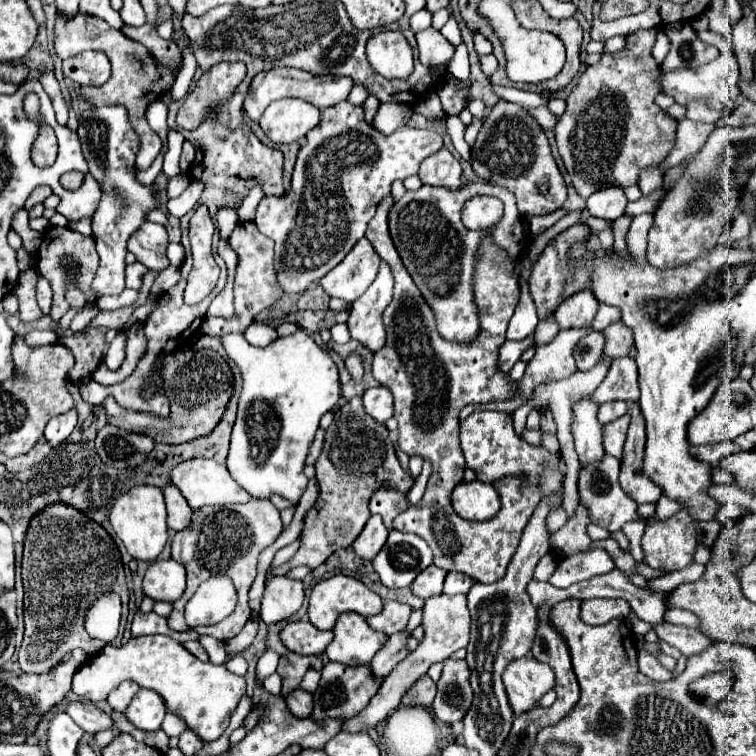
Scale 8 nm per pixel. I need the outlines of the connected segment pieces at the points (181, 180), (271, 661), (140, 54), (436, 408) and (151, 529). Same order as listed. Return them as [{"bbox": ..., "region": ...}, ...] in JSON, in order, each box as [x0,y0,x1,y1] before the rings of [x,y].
[{"bbox":[168,177,190,199],"region":[[[172,177],[172,179],[168,181],[168,197],[170,197],[170,199],[178,197],[188,185],[190,185],[190,181],[188,181],[186,177]]]},{"bbox":[256,649,280,681],"region":[[[270,649],[264,651],[264,655],[258,659],[258,665],[256,665],[256,673],[258,673],[258,679],[260,681],[276,671],[278,659],[280,659],[280,655],[276,651],[270,651]]]},{"bbox":[56,13,182,169],"region":[[[80,13],[68,21],[58,17],[56,19],[56,53],[60,57],[72,57],[72,55],[78,55],[80,51],[86,51],[86,49],[102,51],[110,59],[112,79],[102,87],[82,86],[81,96],[88,99],[92,107],[94,105],[112,105],[112,103],[126,105],[126,109],[130,113],[130,121],[132,121],[136,133],[142,137],[142,149],[136,157],[136,165],[138,165],[138,169],[148,169],[152,165],[152,161],[158,157],[162,141],[150,129],[150,125],[146,121],[146,109],[152,101],[162,97],[174,85],[174,79],[182,69],[182,63],[178,63],[176,67],[168,67],[168,65],[158,63],[144,45],[130,41],[122,31],[112,29],[106,21],[102,21],[98,17],[88,17],[88,15],[80,15]]]},{"bbox":[366,197,540,583],"region":[[[392,197],[380,201],[374,221],[366,229],[366,239],[374,251],[384,259],[394,275],[394,297],[384,311],[384,327],[388,333],[386,345],[374,353],[372,375],[374,379],[388,387],[394,397],[394,417],[398,421],[398,445],[408,455],[422,455],[434,465],[428,489],[418,505],[400,513],[394,519],[394,529],[404,533],[420,535],[428,547],[434,551],[434,565],[444,571],[458,571],[472,577],[478,583],[500,581],[506,567],[518,547],[526,523],[530,521],[536,505],[540,503],[540,493],[534,485],[520,487],[518,477],[504,477],[496,481],[502,497],[502,509],[498,517],[490,521],[466,521],[456,515],[450,507],[450,495],[458,483],[462,483],[462,473],[466,469],[464,455],[458,441],[458,413],[470,403],[502,401],[512,391],[516,383],[508,379],[506,373],[496,369],[498,349],[506,341],[506,325],[516,309],[520,289],[514,265],[506,261],[506,253],[490,245],[486,239],[480,251],[478,271],[474,279],[476,305],[480,315],[480,335],[472,343],[452,343],[438,335],[434,325],[434,313],[418,293],[414,281],[406,273],[398,251],[388,235],[388,211],[394,205]]]},{"bbox":[110,485,168,561],"region":[[[140,485],[140,487],[130,489],[126,495],[122,495],[114,503],[114,507],[110,511],[110,523],[134,559],[154,561],[162,553],[162,549],[168,541],[166,505],[164,505],[164,497],[162,497],[162,489],[152,487],[152,485]]]}]

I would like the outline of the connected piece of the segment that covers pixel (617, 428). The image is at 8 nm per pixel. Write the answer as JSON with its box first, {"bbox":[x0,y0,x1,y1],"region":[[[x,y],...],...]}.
{"bbox":[602,415,630,457],"region":[[[622,415],[618,417],[616,421],[610,421],[608,425],[604,425],[604,439],[602,439],[602,445],[604,445],[604,451],[608,455],[614,455],[614,457],[622,457],[622,445],[626,441],[626,429],[628,429],[628,421],[630,421],[630,415]]]}

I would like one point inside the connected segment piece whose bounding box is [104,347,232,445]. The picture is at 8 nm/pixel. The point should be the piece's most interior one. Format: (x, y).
(198, 383)

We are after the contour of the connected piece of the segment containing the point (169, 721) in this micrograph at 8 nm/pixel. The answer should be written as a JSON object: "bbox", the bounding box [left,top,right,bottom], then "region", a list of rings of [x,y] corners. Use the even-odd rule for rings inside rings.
{"bbox":[162,713,186,737],"region":[[[168,713],[168,715],[164,717],[164,721],[162,721],[162,729],[164,729],[164,733],[166,733],[168,737],[172,737],[172,735],[178,737],[186,727],[184,727],[184,723],[182,723],[176,715]]]}

